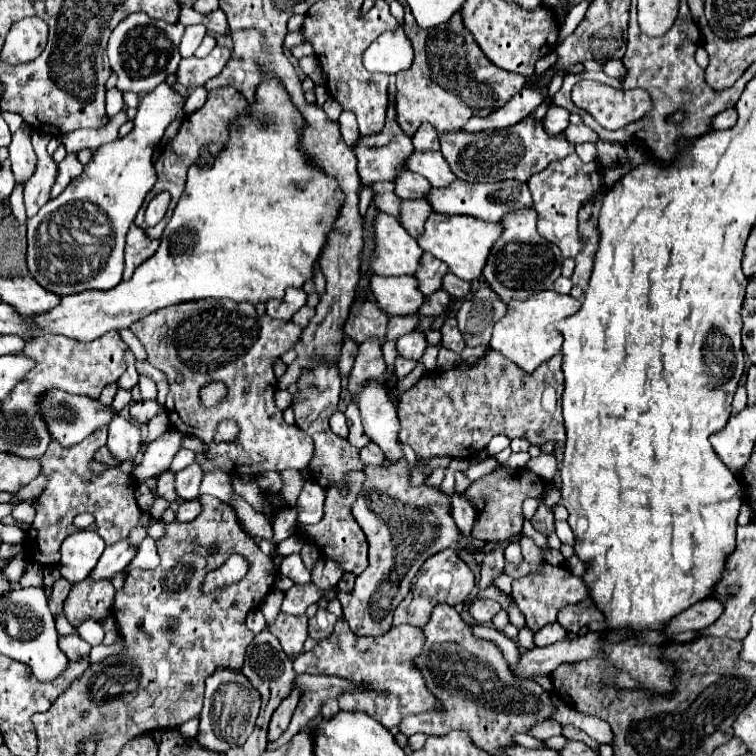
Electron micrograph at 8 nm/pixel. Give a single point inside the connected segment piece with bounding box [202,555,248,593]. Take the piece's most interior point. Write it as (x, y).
(233, 570)

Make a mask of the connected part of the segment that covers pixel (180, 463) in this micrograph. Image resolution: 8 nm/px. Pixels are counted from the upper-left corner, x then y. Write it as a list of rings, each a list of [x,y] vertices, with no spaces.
[[[181,448],[173,458],[169,469],[176,473],[194,463],[194,459],[196,459],[194,451]]]

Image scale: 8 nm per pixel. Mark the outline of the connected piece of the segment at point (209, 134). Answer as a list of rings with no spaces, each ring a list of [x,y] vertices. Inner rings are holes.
[[[222,87],[222,89],[216,89],[216,91],[208,93],[208,101],[204,103],[204,107],[200,107],[200,109],[194,111],[192,115],[184,117],[184,123],[180,125],[178,135],[176,135],[170,143],[166,143],[166,145],[162,147],[160,157],[158,157],[158,161],[154,163],[156,173],[158,173],[158,181],[156,181],[154,189],[146,195],[146,203],[148,203],[148,201],[150,201],[152,197],[156,197],[158,193],[168,191],[168,193],[172,195],[172,205],[170,205],[168,213],[166,213],[166,217],[164,217],[156,227],[148,227],[148,225],[144,223],[146,203],[142,205],[140,213],[136,215],[136,221],[134,221],[138,227],[142,227],[142,229],[146,231],[148,237],[158,239],[158,237],[162,235],[164,227],[168,225],[168,221],[170,221],[170,217],[172,217],[172,211],[174,211],[176,203],[180,201],[180,197],[182,197],[182,193],[184,193],[188,169],[190,169],[192,165],[198,165],[198,167],[210,167],[210,165],[212,165],[216,153],[220,153],[220,151],[224,149],[224,145],[228,143],[228,123],[234,121],[240,113],[246,113],[246,109],[248,109],[248,103],[246,103],[246,99],[242,97],[240,91],[236,91],[234,87]],[[204,145],[208,145],[208,151],[210,151],[210,161],[208,161],[206,165],[202,165],[202,161],[198,161],[198,159],[200,159],[200,151],[202,151]]]

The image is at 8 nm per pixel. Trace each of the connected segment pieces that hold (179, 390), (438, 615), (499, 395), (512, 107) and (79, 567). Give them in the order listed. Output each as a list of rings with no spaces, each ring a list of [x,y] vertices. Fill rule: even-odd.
[[[204,299],[204,301],[186,301],[180,305],[170,305],[166,309],[160,309],[156,313],[150,313],[148,317],[136,321],[132,327],[132,333],[140,339],[148,353],[148,361],[160,369],[168,377],[168,417],[174,431],[182,435],[192,435],[204,441],[210,449],[206,449],[204,457],[212,461],[216,467],[220,467],[226,473],[232,473],[232,469],[240,475],[260,475],[262,471],[286,471],[286,469],[306,469],[312,455],[314,445],[312,439],[300,431],[294,425],[288,425],[282,419],[282,411],[278,411],[274,403],[274,393],[278,389],[278,381],[274,377],[274,363],[300,339],[302,329],[294,325],[292,321],[276,321],[268,315],[260,317],[256,313],[254,305],[236,305],[236,301],[224,299]],[[176,373],[184,375],[184,383],[174,383]],[[222,381],[228,387],[228,395],[214,407],[204,407],[200,403],[200,389],[206,383]],[[222,419],[234,419],[240,425],[240,439],[234,443],[214,443],[214,427]]]
[[[436,605],[422,633],[426,641],[420,657],[416,657],[416,665],[420,665],[424,681],[440,705],[428,713],[404,717],[398,729],[406,737],[414,733],[442,737],[460,729],[472,737],[478,749],[494,753],[506,745],[514,745],[512,735],[526,733],[532,725],[552,717],[554,707],[548,693],[538,683],[512,677],[500,649],[492,641],[476,637],[454,607]]]
[[[492,349],[475,364],[460,363],[456,369],[436,369],[426,373],[416,385],[402,393],[398,401],[402,441],[408,443],[416,455],[424,459],[472,459],[482,453],[488,441],[498,433],[510,439],[528,439],[532,445],[544,445],[546,441],[564,443],[566,433],[562,411],[548,413],[540,403],[544,389],[550,385],[550,379],[554,379],[556,393],[562,397],[564,375],[560,353],[540,365],[534,373],[524,373],[518,365]]]
[[[524,87],[520,93],[516,93],[504,107],[498,111],[486,115],[486,117],[472,117],[464,131],[484,131],[484,129],[504,129],[520,123],[524,117],[532,115],[538,105],[552,103],[552,97],[544,95],[538,87]]]
[[[76,531],[62,543],[60,575],[72,585],[86,579],[104,551],[104,539],[94,531]]]

